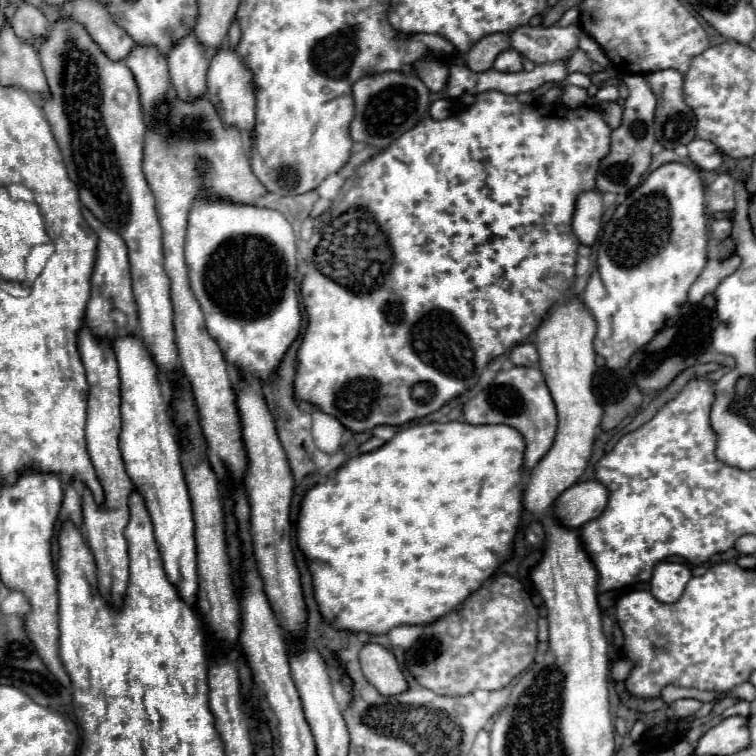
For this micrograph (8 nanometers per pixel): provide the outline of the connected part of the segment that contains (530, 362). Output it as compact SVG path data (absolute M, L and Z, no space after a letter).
M518 344L510 352L510 360L514 366L538 366L538 352L534 344Z

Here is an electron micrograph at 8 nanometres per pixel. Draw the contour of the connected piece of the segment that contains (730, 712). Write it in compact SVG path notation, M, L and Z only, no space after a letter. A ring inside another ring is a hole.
M740 700L740 702L736 702L734 706L726 708L722 716L736 716L736 714L738 714L738 716L748 716L748 714L750 714L750 702Z

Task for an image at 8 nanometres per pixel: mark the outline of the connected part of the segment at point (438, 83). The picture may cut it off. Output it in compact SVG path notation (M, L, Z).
M424 60L416 64L416 76L422 78L432 92L442 92L448 82L448 68L436 60Z

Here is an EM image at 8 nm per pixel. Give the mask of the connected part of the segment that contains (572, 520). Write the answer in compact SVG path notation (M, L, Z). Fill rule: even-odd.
M586 480L574 484L556 500L556 518L562 520L564 526L578 530L588 520L598 518L608 502L608 490L598 480Z

